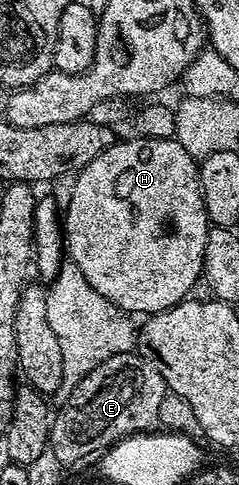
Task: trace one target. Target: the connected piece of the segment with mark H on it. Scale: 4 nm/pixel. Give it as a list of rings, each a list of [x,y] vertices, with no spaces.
[[[133,136],[131,140],[117,140],[116,144],[109,147],[108,150],[102,150],[88,166],[75,174],[72,194],[62,213],[63,238],[66,242],[67,256],[76,264],[78,271],[82,271],[82,275],[86,275],[86,283],[90,283],[90,287],[94,287],[94,291],[98,291],[98,295],[102,295],[129,315],[137,315],[136,313],[151,315],[174,308],[179,301],[185,300],[191,294],[188,292],[195,287],[196,281],[198,285],[204,271],[206,239],[208,238],[210,222],[206,215],[206,207],[200,190],[198,161],[191,157],[175,139],[167,141],[166,139],[146,139],[145,137]]]

